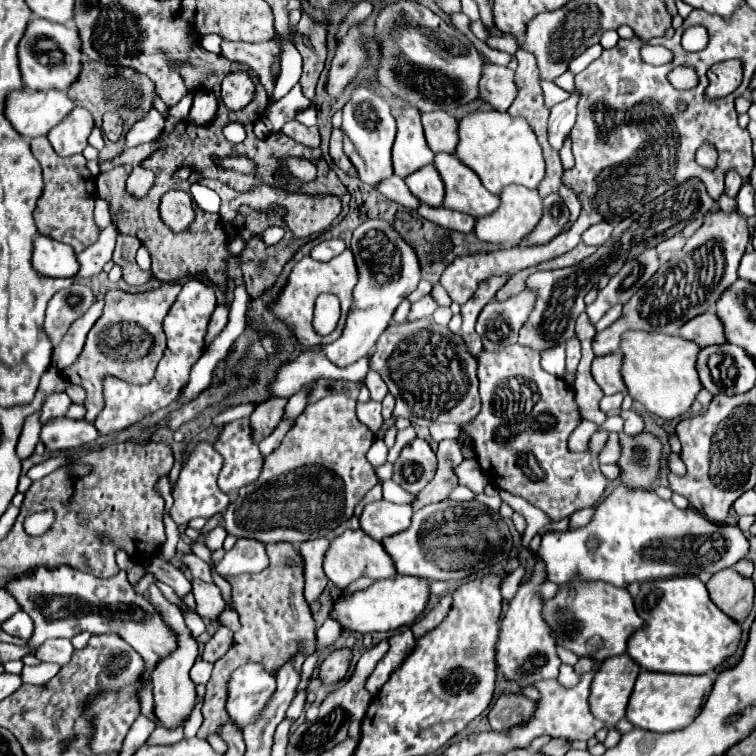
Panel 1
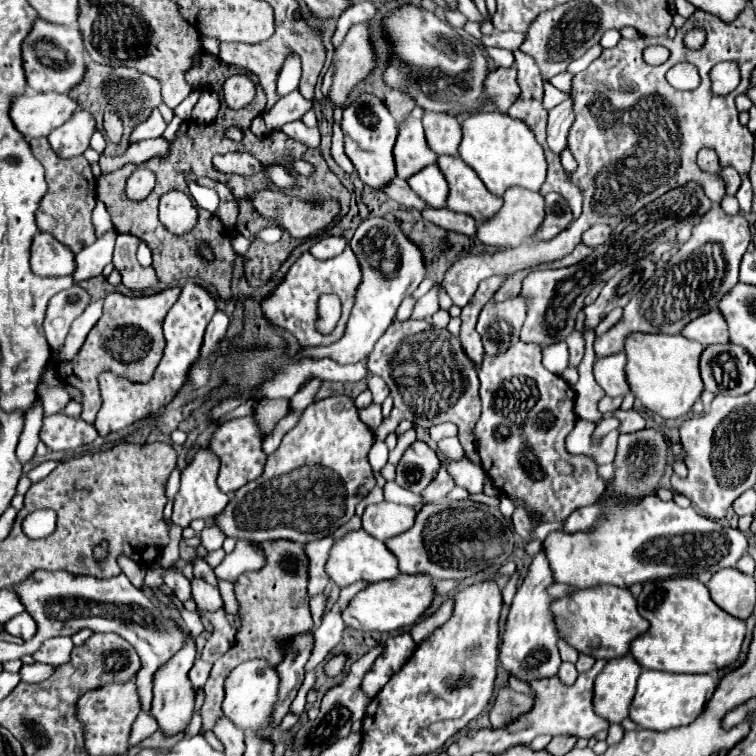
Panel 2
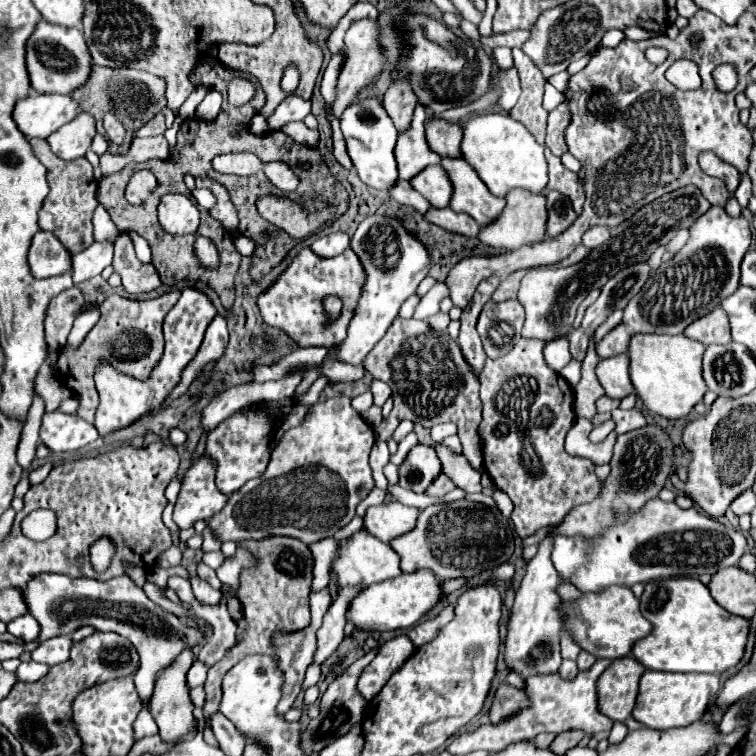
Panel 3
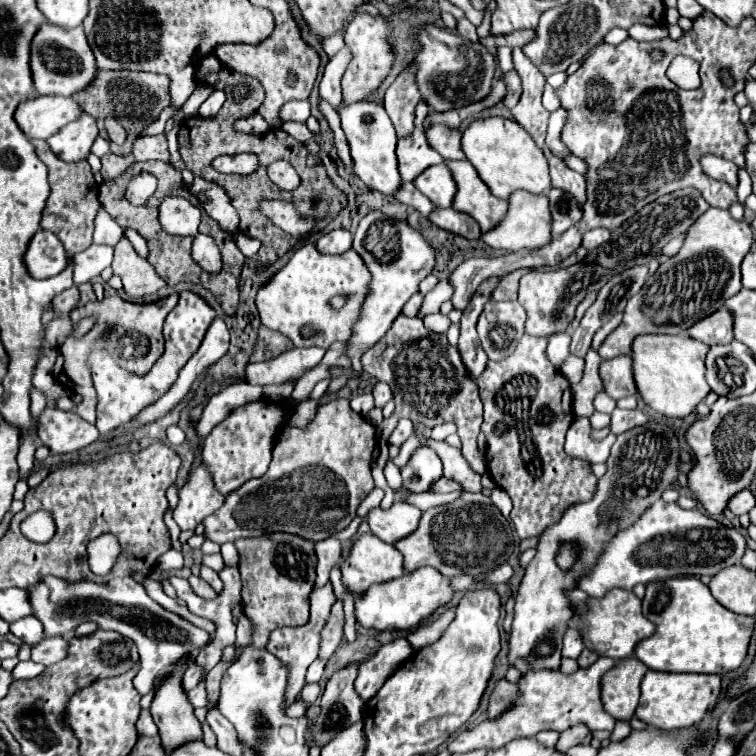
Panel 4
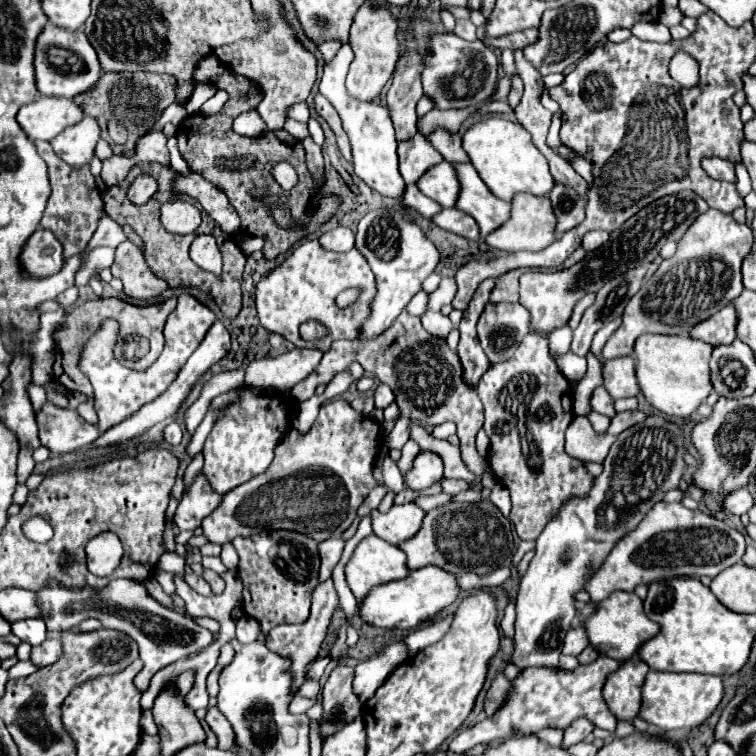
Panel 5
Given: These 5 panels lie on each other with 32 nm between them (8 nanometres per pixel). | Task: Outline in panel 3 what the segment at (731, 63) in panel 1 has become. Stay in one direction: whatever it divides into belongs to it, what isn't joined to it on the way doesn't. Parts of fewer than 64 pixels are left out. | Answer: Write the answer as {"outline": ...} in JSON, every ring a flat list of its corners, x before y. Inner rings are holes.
{"outline":[[722,64,720,68,716,68,716,84,720,84,720,88,724,90,736,88,736,70,732,70,730,64]]}

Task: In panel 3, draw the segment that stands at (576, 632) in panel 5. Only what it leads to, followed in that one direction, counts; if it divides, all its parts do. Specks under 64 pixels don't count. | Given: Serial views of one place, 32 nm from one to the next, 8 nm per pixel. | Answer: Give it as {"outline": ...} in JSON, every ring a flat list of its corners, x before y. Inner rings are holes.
{"outline":[[570,636,562,638,562,658,576,660,578,658,578,652,580,652,580,646]]}

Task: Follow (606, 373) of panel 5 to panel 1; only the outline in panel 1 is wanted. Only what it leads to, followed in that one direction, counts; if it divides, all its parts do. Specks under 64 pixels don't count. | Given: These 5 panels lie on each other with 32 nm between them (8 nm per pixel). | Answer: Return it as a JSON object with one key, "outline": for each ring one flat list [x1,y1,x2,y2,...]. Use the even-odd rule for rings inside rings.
{"outline":[[622,352,594,358,592,376,594,376,596,384,604,390,604,394,618,394,618,392,626,394,626,384,624,384,622,374,620,374,622,362,624,362]]}

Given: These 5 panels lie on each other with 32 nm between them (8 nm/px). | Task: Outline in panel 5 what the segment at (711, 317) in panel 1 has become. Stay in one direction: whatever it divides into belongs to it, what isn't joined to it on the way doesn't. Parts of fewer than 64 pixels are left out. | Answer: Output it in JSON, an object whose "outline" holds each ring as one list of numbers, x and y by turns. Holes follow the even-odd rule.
{"outline":[[734,306,722,308,716,316,704,320,704,324,698,324,692,328,692,336,704,342,710,342,714,346,720,344,732,344,736,340,736,324,738,324,738,312]]}

